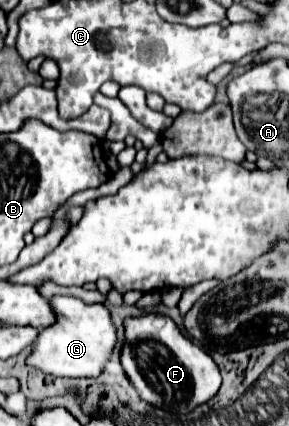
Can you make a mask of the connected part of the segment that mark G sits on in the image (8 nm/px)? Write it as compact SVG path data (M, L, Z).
M52 297L52 303L56 309L56 323L40 331L28 365L58 377L100 377L118 341L110 311L100 303L90 305L78 297Z

